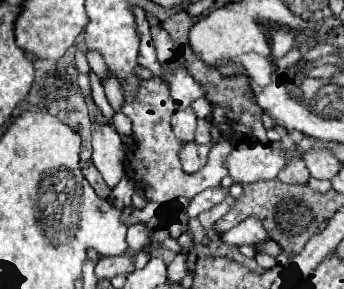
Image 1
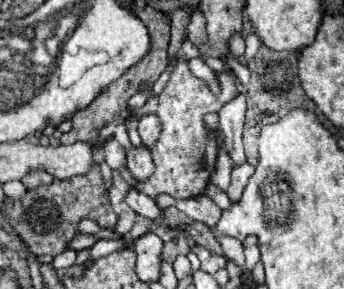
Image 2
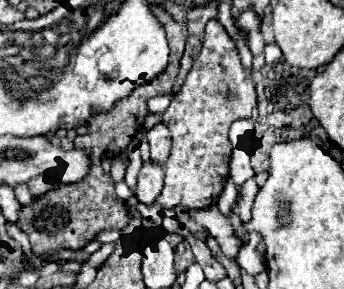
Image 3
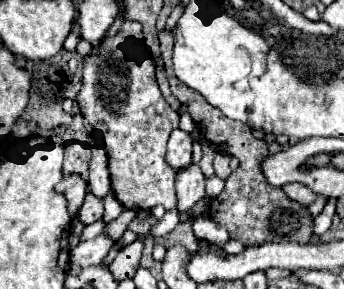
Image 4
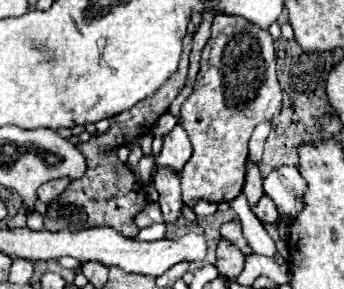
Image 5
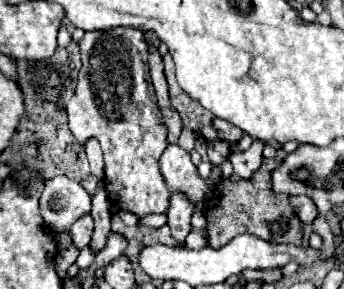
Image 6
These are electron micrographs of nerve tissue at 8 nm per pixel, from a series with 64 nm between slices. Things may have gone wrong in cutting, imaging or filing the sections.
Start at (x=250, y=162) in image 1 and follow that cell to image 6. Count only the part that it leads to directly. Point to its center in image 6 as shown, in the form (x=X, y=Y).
(x=330, y=175)

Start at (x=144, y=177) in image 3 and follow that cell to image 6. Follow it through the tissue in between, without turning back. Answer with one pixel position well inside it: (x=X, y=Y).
(x=180, y=214)

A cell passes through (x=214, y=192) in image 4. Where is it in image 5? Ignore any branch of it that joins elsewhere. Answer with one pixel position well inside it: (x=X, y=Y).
(x=145, y=167)

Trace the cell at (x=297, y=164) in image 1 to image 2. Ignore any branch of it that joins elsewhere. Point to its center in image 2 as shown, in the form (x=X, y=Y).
(x=33, y=180)

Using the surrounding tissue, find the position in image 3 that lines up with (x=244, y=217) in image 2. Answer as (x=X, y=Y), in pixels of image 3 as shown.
(x=248, y=228)

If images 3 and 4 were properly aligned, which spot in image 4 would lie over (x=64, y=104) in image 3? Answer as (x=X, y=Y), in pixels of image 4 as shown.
(x=281, y=107)

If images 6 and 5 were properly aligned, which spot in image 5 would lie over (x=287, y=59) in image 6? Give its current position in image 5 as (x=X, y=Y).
(x=67, y=48)

